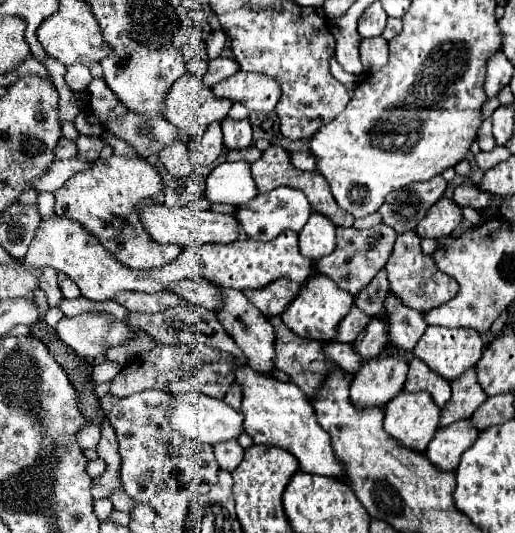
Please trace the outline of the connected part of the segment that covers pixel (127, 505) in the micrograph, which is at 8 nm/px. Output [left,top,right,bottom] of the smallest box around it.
[109,488,133,512]

